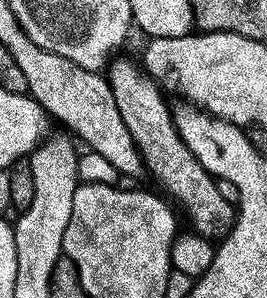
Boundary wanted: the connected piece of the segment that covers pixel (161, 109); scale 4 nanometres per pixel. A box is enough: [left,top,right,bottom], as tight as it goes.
[106,57,236,241]

